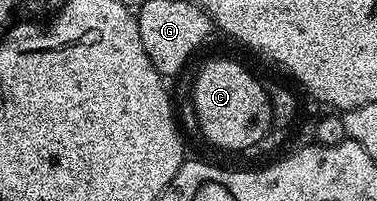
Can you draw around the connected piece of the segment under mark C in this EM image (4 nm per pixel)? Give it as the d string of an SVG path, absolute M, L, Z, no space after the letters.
M212 59L197 73L190 102L196 108L199 134L224 151L248 151L274 127L267 86L232 59Z

